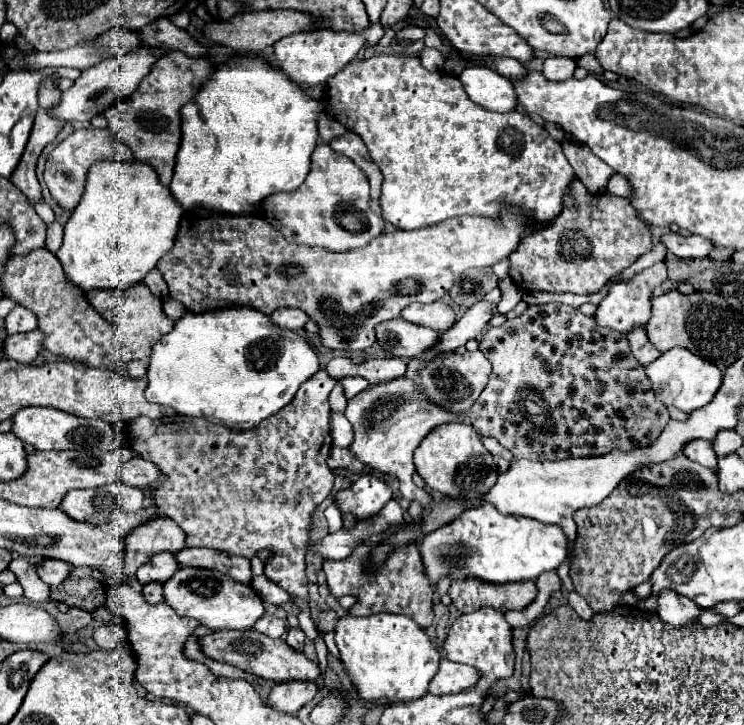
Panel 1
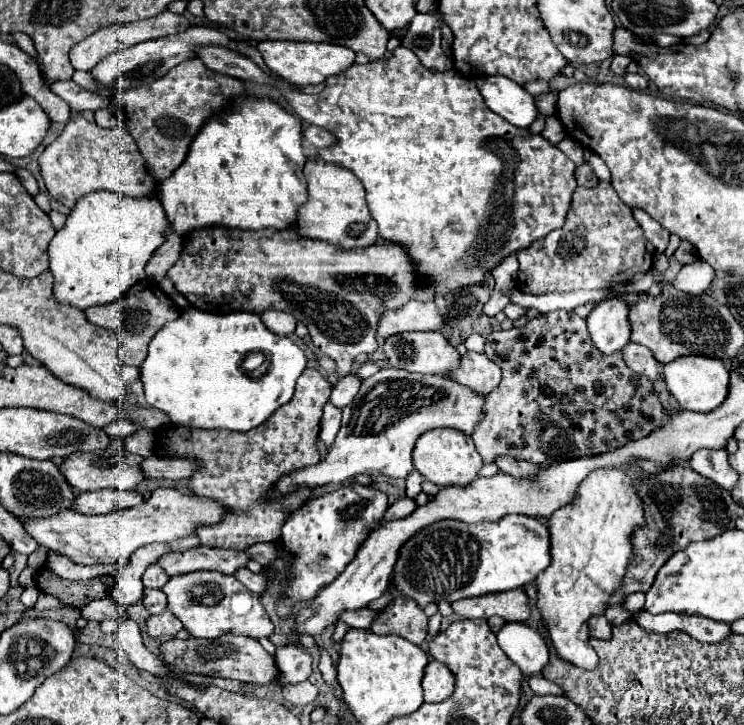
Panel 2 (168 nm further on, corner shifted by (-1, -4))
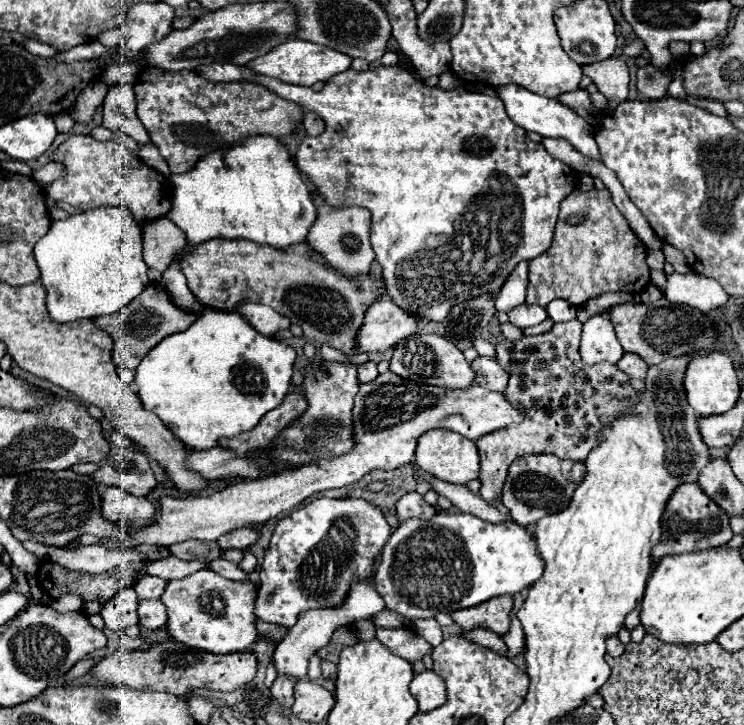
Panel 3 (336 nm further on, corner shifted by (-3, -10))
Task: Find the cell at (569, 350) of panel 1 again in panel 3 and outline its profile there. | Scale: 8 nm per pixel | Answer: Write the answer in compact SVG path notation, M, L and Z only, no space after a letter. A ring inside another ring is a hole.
M570 320L554 324L550 332L538 336L522 336L520 340L504 338L496 344L496 362L510 374L504 398L524 408L524 420L476 440L480 454L480 496L486 502L500 498L512 460L526 454L554 454L562 460L584 462L588 450L596 446L598 432L612 426L612 420L638 404L640 392L616 364L588 366L580 360L580 332L582 322Z

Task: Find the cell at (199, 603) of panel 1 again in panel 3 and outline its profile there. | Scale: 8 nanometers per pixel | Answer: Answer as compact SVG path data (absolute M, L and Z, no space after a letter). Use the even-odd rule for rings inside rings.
M206 568L188 578L172 580L160 598L168 610L168 626L172 638L206 652L230 654L248 650L258 640L256 632L256 590L252 582L232 582ZM214 616L214 620L212 620Z

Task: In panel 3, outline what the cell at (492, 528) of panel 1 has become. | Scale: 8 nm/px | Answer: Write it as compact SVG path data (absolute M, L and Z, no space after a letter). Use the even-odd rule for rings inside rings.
M440 512L430 520L406 520L402 522L386 542L382 550L382 562L376 568L374 580L378 582L378 594L384 598L386 608L402 614L410 622L420 618L434 618L438 612L456 612L482 604L494 596L518 594L530 588L544 572L544 560L536 552L536 538L532 530L522 528L514 520L504 524L492 524L472 514Z

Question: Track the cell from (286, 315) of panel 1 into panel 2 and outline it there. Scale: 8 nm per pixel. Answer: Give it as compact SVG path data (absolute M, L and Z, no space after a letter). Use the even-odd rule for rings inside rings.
M264 310L264 312L260 312L260 318L262 318L264 326L270 328L278 336L288 336L296 328L296 318L292 314L286 314L286 312Z

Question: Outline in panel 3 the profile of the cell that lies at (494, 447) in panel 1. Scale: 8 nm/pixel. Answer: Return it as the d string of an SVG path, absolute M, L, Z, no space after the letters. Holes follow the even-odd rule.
M552 454L518 458L508 468L508 476L502 490L502 504L510 510L512 520L516 520L520 526L534 524L548 514L564 510L572 498L572 492L584 480L584 476L586 476L586 466L582 462L560 460Z

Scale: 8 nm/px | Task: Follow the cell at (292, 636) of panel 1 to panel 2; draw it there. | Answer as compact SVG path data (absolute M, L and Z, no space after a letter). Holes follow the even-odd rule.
M302 646L278 648L276 654L274 654L274 660L276 660L276 668L278 668L276 682L280 686L304 682L312 672L310 652Z

